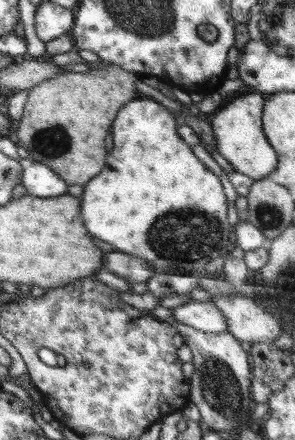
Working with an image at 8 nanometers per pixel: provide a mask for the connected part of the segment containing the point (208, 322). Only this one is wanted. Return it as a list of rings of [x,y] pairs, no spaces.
[[[190,301],[186,305],[171,309],[176,321],[190,325],[205,333],[222,334],[228,332],[228,321],[213,303]]]

